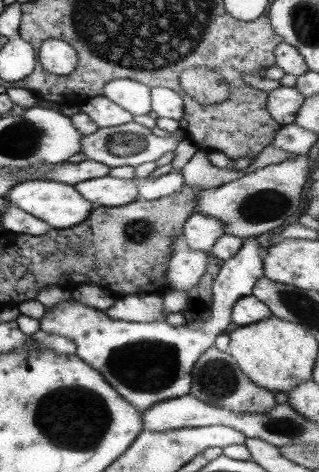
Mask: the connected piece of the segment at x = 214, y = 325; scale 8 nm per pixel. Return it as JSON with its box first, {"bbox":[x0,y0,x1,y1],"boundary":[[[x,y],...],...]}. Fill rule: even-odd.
{"bbox":[38,237,263,413],"boundary":[[[255,237],[242,239],[241,247],[227,261],[221,263],[212,286],[212,305],[209,316],[200,322],[170,327],[164,320],[131,323],[106,316],[101,310],[68,299],[45,308],[38,319],[42,335],[58,335],[73,342],[74,354],[90,365],[121,397],[139,413],[152,403],[179,397],[189,391],[191,372],[196,359],[213,345],[216,335],[231,323],[233,304],[252,295],[253,286],[263,278],[262,260]]]}

